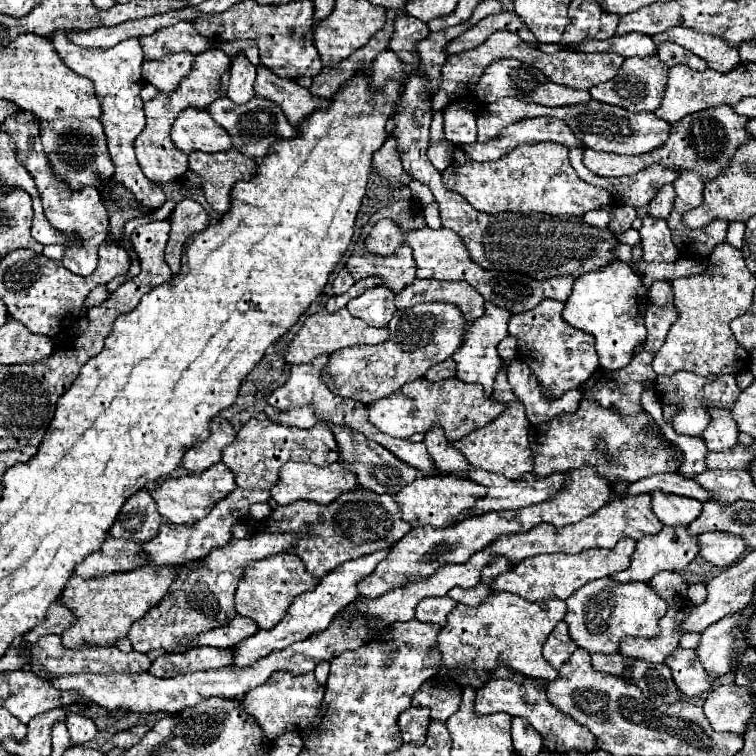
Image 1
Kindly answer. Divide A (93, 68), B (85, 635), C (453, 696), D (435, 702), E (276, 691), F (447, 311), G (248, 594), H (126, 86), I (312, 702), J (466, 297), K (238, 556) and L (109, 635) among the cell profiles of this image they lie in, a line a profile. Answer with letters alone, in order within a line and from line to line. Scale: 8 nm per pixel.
A H
B L
C D
E I
F
G
J
K

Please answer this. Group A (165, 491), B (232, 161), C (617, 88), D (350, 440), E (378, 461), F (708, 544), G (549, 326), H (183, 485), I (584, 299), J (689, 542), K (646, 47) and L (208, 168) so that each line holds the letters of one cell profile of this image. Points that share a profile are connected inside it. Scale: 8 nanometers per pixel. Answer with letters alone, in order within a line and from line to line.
A H
B L
C
D E
F
G
I
J
K

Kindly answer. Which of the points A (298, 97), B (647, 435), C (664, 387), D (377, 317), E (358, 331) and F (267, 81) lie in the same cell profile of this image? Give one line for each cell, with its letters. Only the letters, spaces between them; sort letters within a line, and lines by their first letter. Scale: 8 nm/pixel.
A F
B
C
D
E

